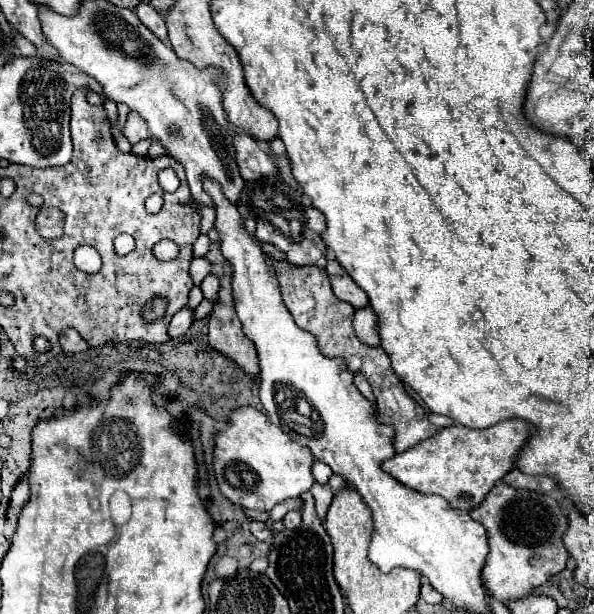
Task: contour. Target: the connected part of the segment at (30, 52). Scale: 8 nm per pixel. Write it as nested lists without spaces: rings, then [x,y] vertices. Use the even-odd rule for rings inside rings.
[[[16,34],[16,46],[18,46],[18,50],[20,50],[20,56],[36,58],[36,48],[34,48],[26,38],[22,38],[20,34]]]

